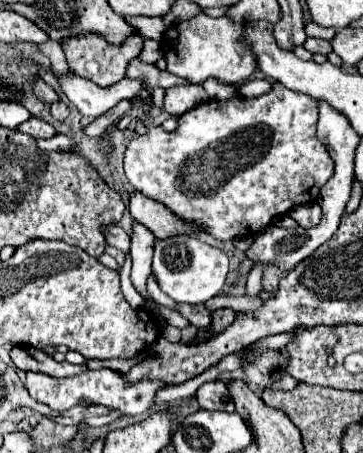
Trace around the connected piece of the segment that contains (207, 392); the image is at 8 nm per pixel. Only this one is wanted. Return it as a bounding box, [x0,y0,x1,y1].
[195,380,235,412]

